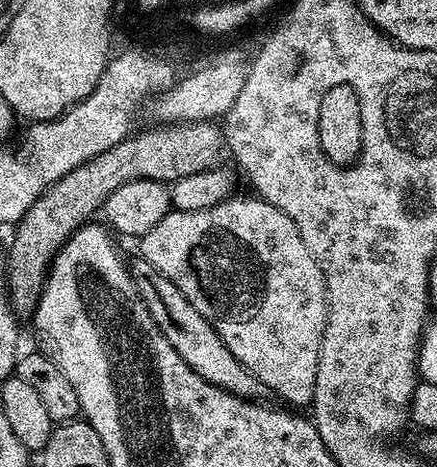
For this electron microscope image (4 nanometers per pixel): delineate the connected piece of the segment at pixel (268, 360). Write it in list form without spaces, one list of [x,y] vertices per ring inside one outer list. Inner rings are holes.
[[[230,197],[222,203],[216,203],[214,207],[198,211],[169,210],[163,217],[163,221],[159,221],[159,225],[155,225],[155,229],[140,236],[140,254],[148,263],[155,265],[155,269],[161,271],[163,277],[167,277],[171,281],[175,281],[175,285],[179,285],[179,293],[183,293],[183,297],[187,297],[187,301],[191,301],[191,305],[195,305],[195,309],[199,309],[199,313],[203,313],[203,317],[207,317],[207,321],[215,329],[215,333],[219,333],[223,345],[227,345],[227,349],[231,349],[234,357],[243,365],[247,365],[250,373],[257,377],[273,395],[274,393],[282,395],[287,402],[294,403],[294,405],[289,405],[297,409],[305,409],[312,404],[315,393],[315,373],[319,369],[319,349],[323,341],[327,309],[329,308],[325,303],[325,278],[315,257],[311,257],[311,249],[307,249],[307,245],[303,245],[303,237],[299,237],[299,229],[295,229],[295,221],[291,221],[291,217],[287,217],[287,213],[283,213],[275,205],[266,203],[260,197],[237,198]]]

